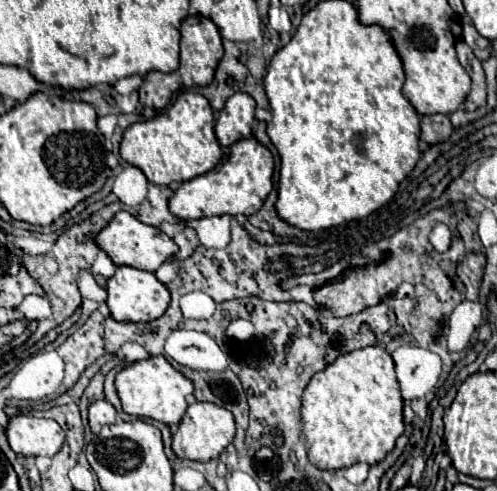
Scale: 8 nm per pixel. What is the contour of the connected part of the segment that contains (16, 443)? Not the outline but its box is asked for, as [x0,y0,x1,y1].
[6,414,64,456]

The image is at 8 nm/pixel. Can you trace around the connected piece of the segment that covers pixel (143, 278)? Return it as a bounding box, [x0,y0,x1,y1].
[106,266,170,322]

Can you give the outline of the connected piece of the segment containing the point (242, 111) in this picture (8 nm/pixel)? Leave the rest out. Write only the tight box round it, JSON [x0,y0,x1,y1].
[216,92,256,148]

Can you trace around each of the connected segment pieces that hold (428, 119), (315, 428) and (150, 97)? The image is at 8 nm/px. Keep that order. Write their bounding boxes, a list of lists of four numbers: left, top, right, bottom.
[[420,114,452,144],[302,346,404,470],[138,72,182,110]]

